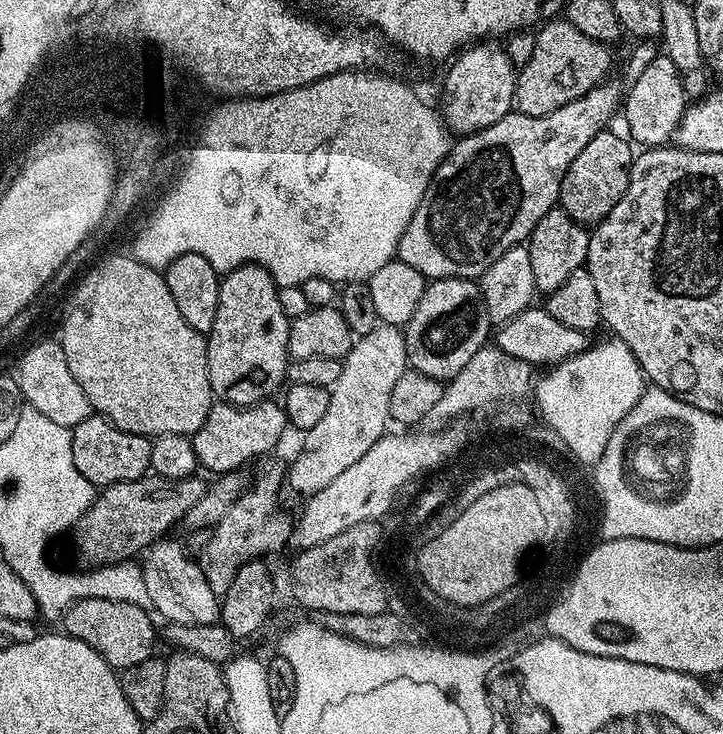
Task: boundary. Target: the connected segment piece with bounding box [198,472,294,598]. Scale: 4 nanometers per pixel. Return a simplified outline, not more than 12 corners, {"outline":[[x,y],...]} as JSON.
{"outline":[[260,476],[198,555],[219,598],[248,560],[292,539],[276,512],[282,476]]}

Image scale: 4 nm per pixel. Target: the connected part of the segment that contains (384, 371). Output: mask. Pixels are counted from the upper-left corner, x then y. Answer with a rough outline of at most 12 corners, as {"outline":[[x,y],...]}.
{"outline":[[397,325],[353,343],[286,482],[302,496],[362,458],[408,370]]}

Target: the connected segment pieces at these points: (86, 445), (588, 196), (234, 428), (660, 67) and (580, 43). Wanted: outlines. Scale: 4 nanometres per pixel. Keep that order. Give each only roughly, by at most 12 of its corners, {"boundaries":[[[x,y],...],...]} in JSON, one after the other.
{"boundaries":[[[99,414],[71,430],[93,486],[149,475],[153,443]],[[611,130],[582,146],[559,207],[599,224],[626,194],[633,145]],[[269,398],[216,402],[190,439],[199,467],[243,469],[289,428]],[[659,54],[626,88],[627,135],[667,145],[685,107],[682,78]],[[567,18],[537,31],[515,107],[548,116],[608,72],[605,45]]]}

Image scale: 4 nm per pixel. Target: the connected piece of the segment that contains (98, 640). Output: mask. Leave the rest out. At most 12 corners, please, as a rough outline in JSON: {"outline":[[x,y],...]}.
{"outline":[[107,598],[73,604],[63,631],[113,670],[153,659],[146,609]]}

